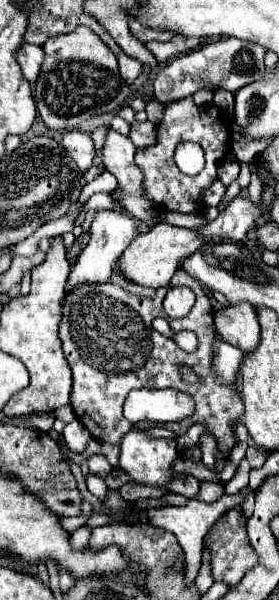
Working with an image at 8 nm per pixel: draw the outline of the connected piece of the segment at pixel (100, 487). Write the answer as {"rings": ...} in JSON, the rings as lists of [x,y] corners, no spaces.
{"rings":[[[90,475],[86,483],[88,483],[88,491],[90,491],[94,497],[98,497],[100,501],[104,501],[104,499],[108,497],[108,491],[106,491],[106,483],[104,483],[104,479],[102,479],[102,477]]]}

